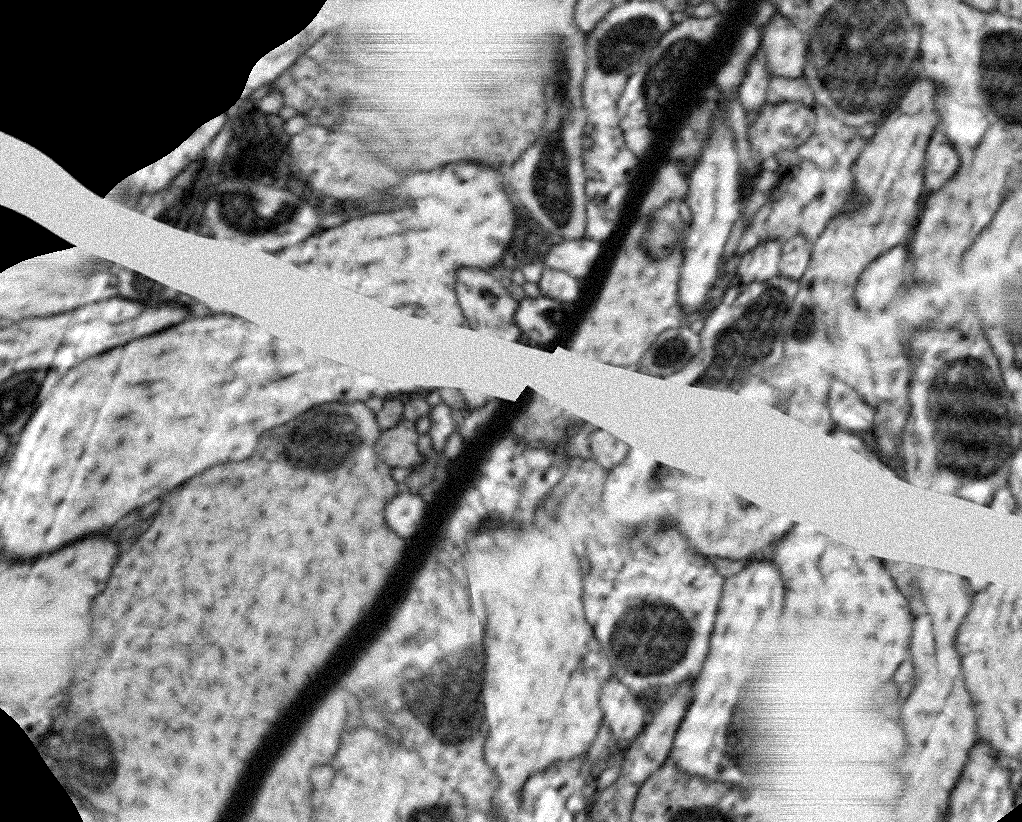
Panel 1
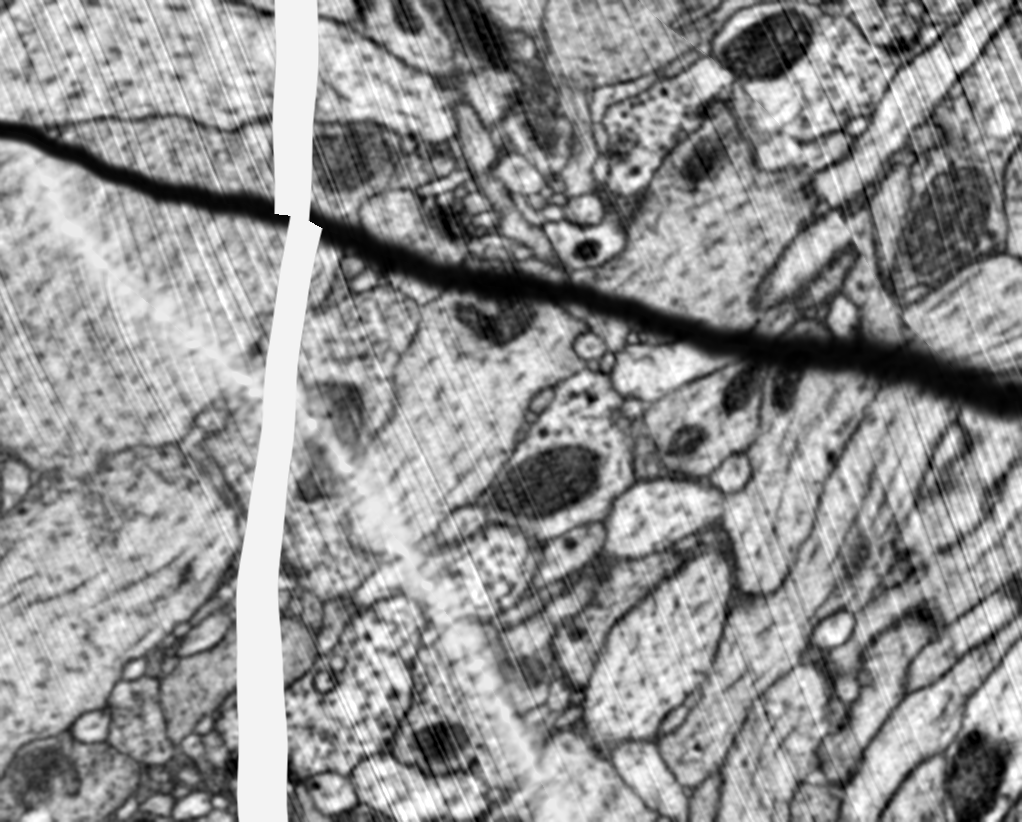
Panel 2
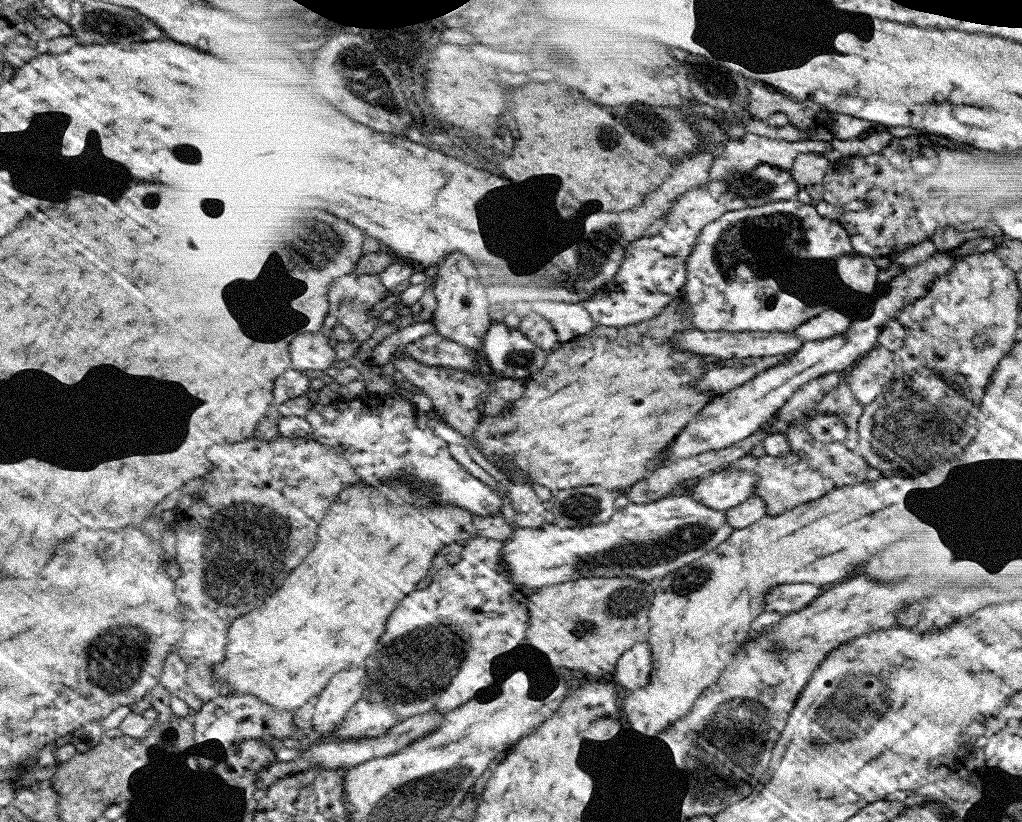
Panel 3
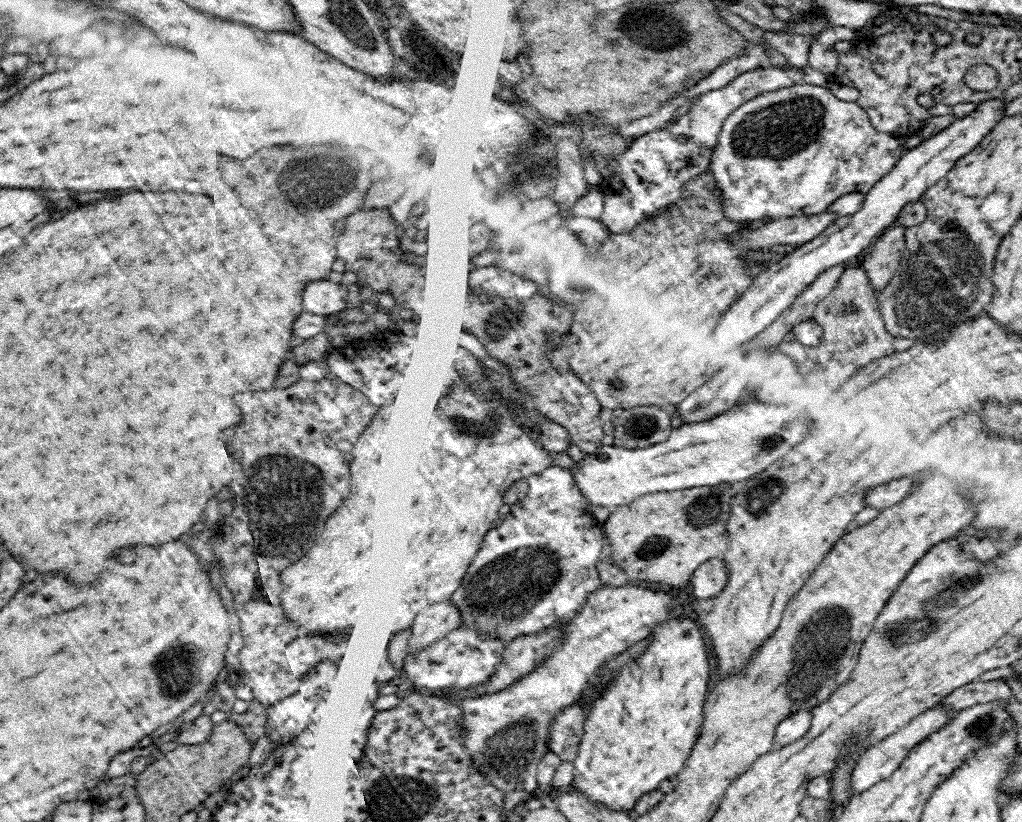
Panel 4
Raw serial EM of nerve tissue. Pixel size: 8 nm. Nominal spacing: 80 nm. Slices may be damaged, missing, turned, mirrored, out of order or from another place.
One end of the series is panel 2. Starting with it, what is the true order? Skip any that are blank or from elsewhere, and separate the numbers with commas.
2, 4, 3, 1

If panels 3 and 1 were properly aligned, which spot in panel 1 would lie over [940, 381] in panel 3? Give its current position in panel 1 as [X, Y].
[846, 8]

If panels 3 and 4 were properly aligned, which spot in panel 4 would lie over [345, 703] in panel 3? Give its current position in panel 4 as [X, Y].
[431, 648]

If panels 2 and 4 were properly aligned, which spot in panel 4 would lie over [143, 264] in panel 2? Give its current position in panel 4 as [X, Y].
[145, 375]

